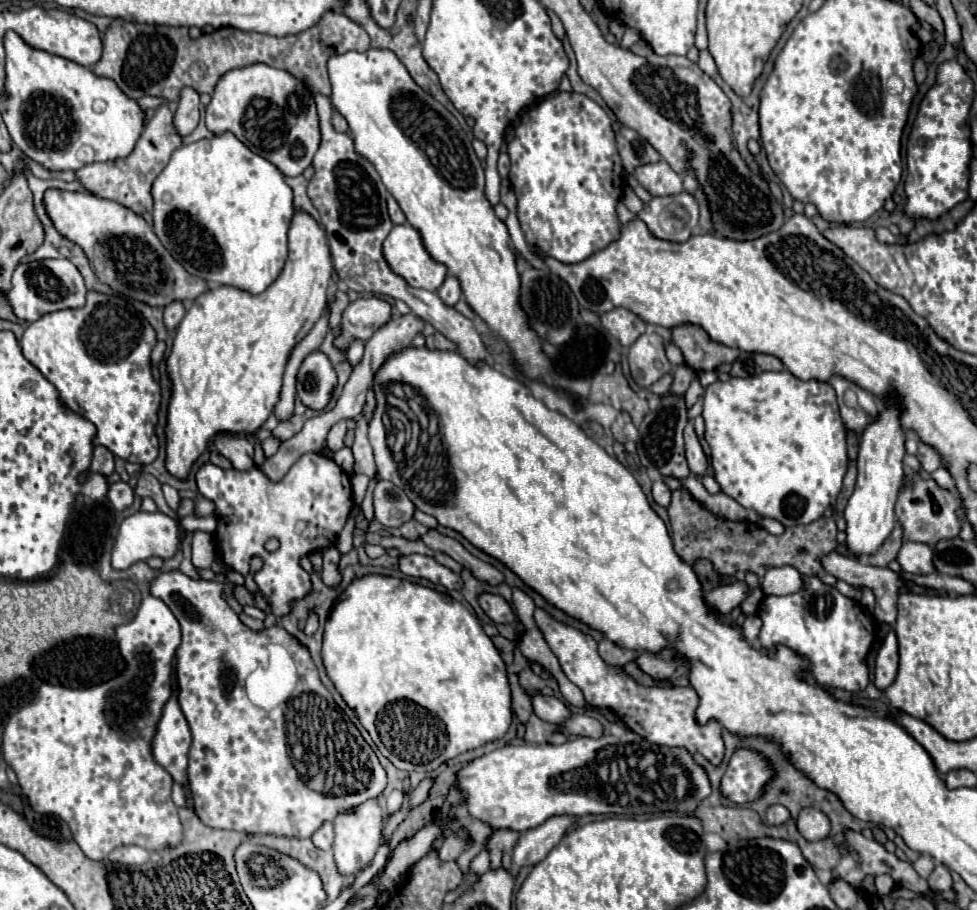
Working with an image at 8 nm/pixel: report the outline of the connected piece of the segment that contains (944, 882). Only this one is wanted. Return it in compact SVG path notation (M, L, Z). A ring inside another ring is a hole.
M938 864L934 868L934 872L930 874L930 878L928 878L928 884L930 884L932 890L950 890L952 888L952 874L950 874L950 870L946 866Z

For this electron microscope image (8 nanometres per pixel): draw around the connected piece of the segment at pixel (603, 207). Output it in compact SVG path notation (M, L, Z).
M576 92L546 96L522 114L520 124L514 128L514 138L508 144L508 154L508 180L518 198L518 220L528 246L538 248L560 262L574 264L606 248L620 236L616 202L622 194L622 162L614 144L612 120L594 100Z

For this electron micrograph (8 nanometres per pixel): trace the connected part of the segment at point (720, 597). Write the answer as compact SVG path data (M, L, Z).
M734 582L730 586L720 586L720 588L712 590L712 592L708 592L706 602L712 608L716 608L722 616L728 616L730 610L734 606L738 606L746 598L746 594L748 594L746 584L744 582Z

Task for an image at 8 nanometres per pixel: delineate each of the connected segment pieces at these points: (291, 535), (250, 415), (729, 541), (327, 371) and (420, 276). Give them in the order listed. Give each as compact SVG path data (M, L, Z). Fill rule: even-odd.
M306 454L302 456L290 472L280 482L270 482L258 468L252 468L250 472L238 472L234 468L222 470L214 464L204 464L196 474L198 490L202 496L216 502L216 518L218 518L218 530L214 536L214 542L218 546L218 554L224 558L224 562L234 568L236 572L242 572L244 576L250 572L250 558L258 556L262 558L262 568L254 572L256 586L270 598L272 610L276 616L284 616L290 612L288 602L294 598L302 598L310 592L310 574L300 568L298 560L314 550L324 550L328 546L334 546L340 530L344 528L350 508L352 508L352 490L350 490L350 476L328 456L322 454ZM268 538L278 538L280 548L276 552L266 552L264 544Z
M296 212L296 216L292 218L292 224L290 224L290 230L288 230L288 260L286 260L286 266L284 270L280 272L280 278L276 278L262 294L258 296L250 296L248 292L244 290L238 290L238 288L232 288L232 286L218 286L202 296L198 296L198 300L194 300L184 316L184 320L180 322L178 330L176 330L176 336L174 336L174 344L172 344L172 352L166 360L166 372L168 372L168 378L170 378L170 384L172 384L172 396L170 396L170 402L168 402L168 414L166 414L166 470L170 476L178 478L178 480L186 480L194 462L214 446L214 440L220 436L220 434L232 434L232 436L246 436L250 440L258 440L258 430L262 428L262 424L266 422L266 418L272 414L274 410L274 404L278 402L278 396L280 396L280 386L282 386L282 372L284 372L284 366L286 366L286 360L294 348L294 344L298 344L298 340L302 340L302 336L306 336L306 332L310 332L310 328L314 326L314 322L322 316L324 308L326 308L326 300L328 300L328 284L330 284L330 278L332 278L332 258L330 258L330 248L328 248L328 242L326 242L326 232L316 224L316 220L304 212Z
M688 490L672 492L672 502L668 506L670 524L672 524L672 540L678 556L688 564L694 564L700 558L706 558L714 564L720 574L736 574L736 572L754 572L758 578L764 576L768 568L776 566L794 566L798 572L806 576L820 574L822 558L830 552L836 552L836 522L834 518L818 518L808 526L790 526L782 536L772 536L764 528L750 522L724 522L724 528L718 524L722 520L714 520L712 514L704 510L704 506L692 498Z
M316 350L304 358L296 382L296 392L302 404L312 410L324 410L336 386L336 372L328 356Z
M410 224L392 228L382 244L382 254L392 272L402 276L414 288L434 292L446 278L446 266L430 258L418 230Z

